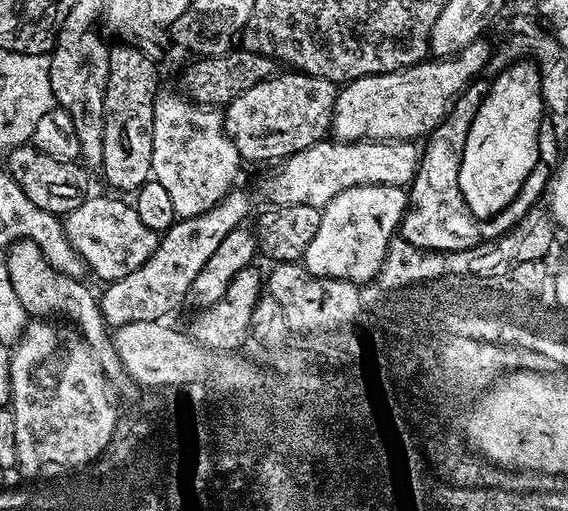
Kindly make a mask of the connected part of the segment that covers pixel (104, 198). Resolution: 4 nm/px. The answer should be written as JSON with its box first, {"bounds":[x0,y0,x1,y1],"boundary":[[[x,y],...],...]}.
{"bounds":[62,195,160,281],"boundary":[[[99,195],[88,197],[83,200],[81,205],[77,205],[77,209],[70,211],[62,220],[65,233],[68,235],[68,241],[71,242],[72,249],[86,263],[86,270],[102,281],[110,281],[125,277],[125,273],[133,273],[133,269],[141,269],[141,265],[145,265],[145,261],[149,261],[149,257],[153,257],[153,249],[157,249],[159,244],[160,232],[141,225],[141,217],[137,217],[134,206],[130,202],[127,203],[126,198],[111,195]]]}

